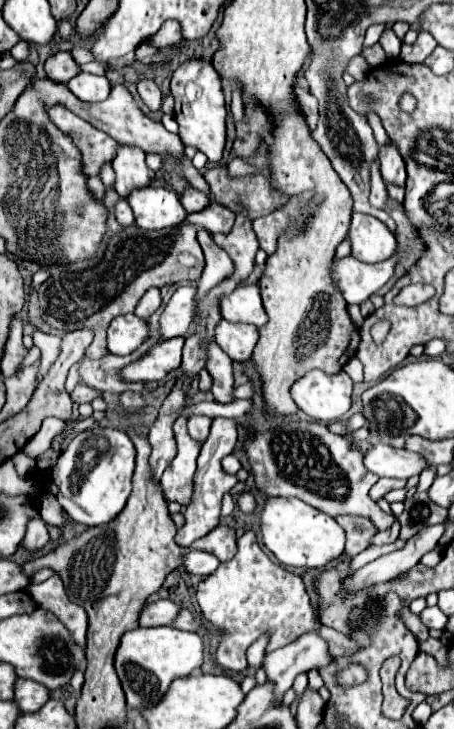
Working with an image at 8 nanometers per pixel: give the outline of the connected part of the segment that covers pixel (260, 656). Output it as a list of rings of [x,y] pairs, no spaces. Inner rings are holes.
[[[264,632],[250,648],[248,648],[248,666],[262,666],[262,660],[264,660],[264,654],[266,654],[266,646],[268,646],[268,640],[270,640],[270,634]]]

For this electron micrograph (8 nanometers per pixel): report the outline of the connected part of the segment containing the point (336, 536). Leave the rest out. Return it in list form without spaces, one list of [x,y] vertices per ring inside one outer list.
[[[270,498],[262,510],[262,536],[264,546],[278,558],[284,566],[294,568],[326,568],[334,560],[344,554],[344,530],[338,522],[316,510],[310,508],[306,502],[298,498]]]

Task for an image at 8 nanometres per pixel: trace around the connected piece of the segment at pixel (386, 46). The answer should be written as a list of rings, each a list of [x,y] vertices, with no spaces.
[[[386,28],[382,38],[380,38],[380,46],[384,49],[388,58],[398,57],[401,52],[401,40],[398,40],[398,36],[394,34],[392,28]]]

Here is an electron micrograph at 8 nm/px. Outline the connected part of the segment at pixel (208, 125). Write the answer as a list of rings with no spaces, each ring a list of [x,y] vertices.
[[[188,60],[174,72],[170,92],[176,102],[174,118],[180,126],[180,138],[184,146],[192,146],[204,152],[208,156],[208,162],[218,164],[222,160],[226,144],[226,102],[218,72],[210,62]]]

